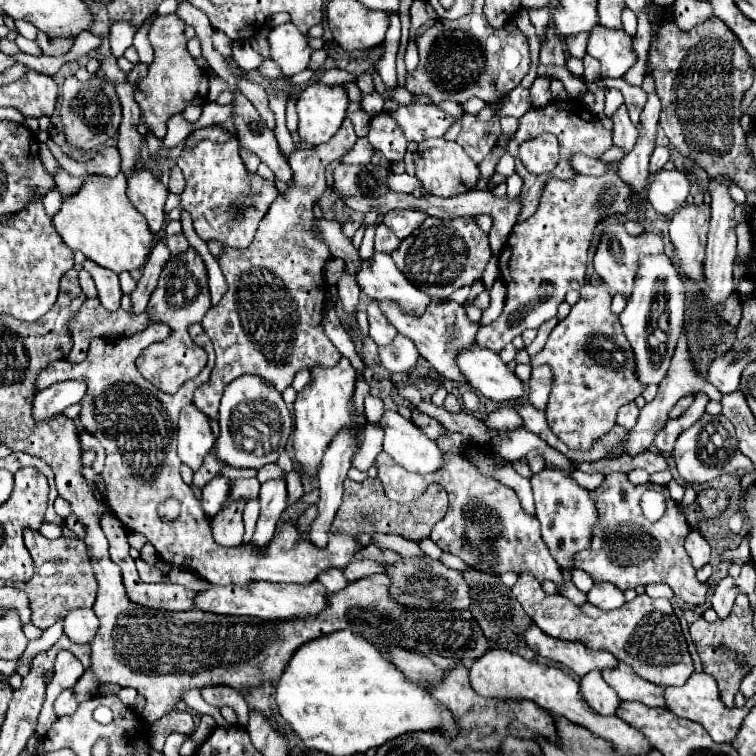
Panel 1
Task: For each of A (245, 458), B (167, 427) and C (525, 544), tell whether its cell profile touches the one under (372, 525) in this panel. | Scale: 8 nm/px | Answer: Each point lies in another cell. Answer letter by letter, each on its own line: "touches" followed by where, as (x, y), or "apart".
A: apart
B: touches (342, 532)
C: touches (418, 498)

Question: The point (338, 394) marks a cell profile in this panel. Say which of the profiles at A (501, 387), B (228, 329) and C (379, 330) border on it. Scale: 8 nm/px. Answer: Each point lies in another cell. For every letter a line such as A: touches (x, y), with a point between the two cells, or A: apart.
A: apart
B: touches (326, 365)
C: apart

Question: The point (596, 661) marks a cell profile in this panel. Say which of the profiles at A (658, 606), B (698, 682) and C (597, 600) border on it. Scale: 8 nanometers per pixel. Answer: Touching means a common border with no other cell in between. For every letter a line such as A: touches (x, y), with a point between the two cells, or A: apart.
A: touches (574, 641)
B: apart
C: apart

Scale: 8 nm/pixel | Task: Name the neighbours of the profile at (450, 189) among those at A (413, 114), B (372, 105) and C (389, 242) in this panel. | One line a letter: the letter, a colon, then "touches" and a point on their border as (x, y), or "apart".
A: touches (430, 137)
B: apart
C: apart

